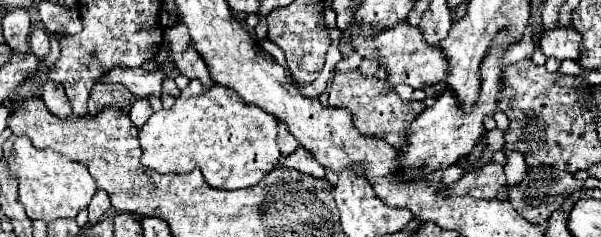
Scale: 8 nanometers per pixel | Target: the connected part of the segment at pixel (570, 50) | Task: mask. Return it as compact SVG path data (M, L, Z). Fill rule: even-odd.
M556 28L548 30L548 34L540 32L540 50L546 56L554 56L560 60L576 60L580 56L580 34L572 28Z

